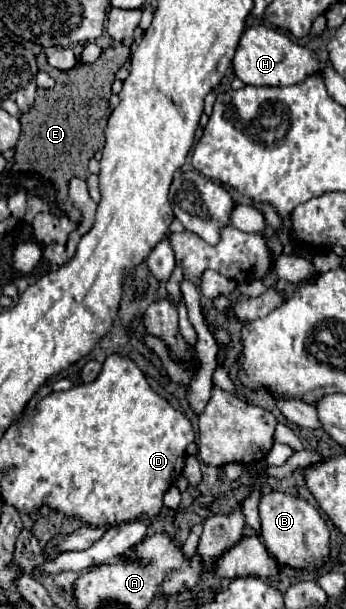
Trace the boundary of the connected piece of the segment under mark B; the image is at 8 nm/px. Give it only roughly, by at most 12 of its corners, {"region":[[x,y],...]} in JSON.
{"region":[[260,499],[264,545],[310,573],[330,555],[330,531],[308,501]]}

